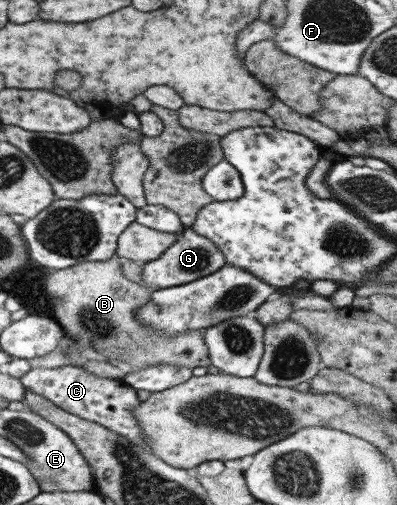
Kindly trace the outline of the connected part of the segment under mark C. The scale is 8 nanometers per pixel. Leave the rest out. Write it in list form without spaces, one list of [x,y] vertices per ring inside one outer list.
[[[69,364],[58,368],[29,368],[29,371],[21,374],[18,380],[27,392],[45,397],[59,409],[64,409],[67,413],[81,417],[81,419],[99,423],[109,432],[129,441],[129,444],[148,447],[145,444],[147,440],[132,411],[133,407],[139,405],[139,399],[135,395],[135,390],[127,384],[121,384],[111,378],[93,376],[83,368]]]

